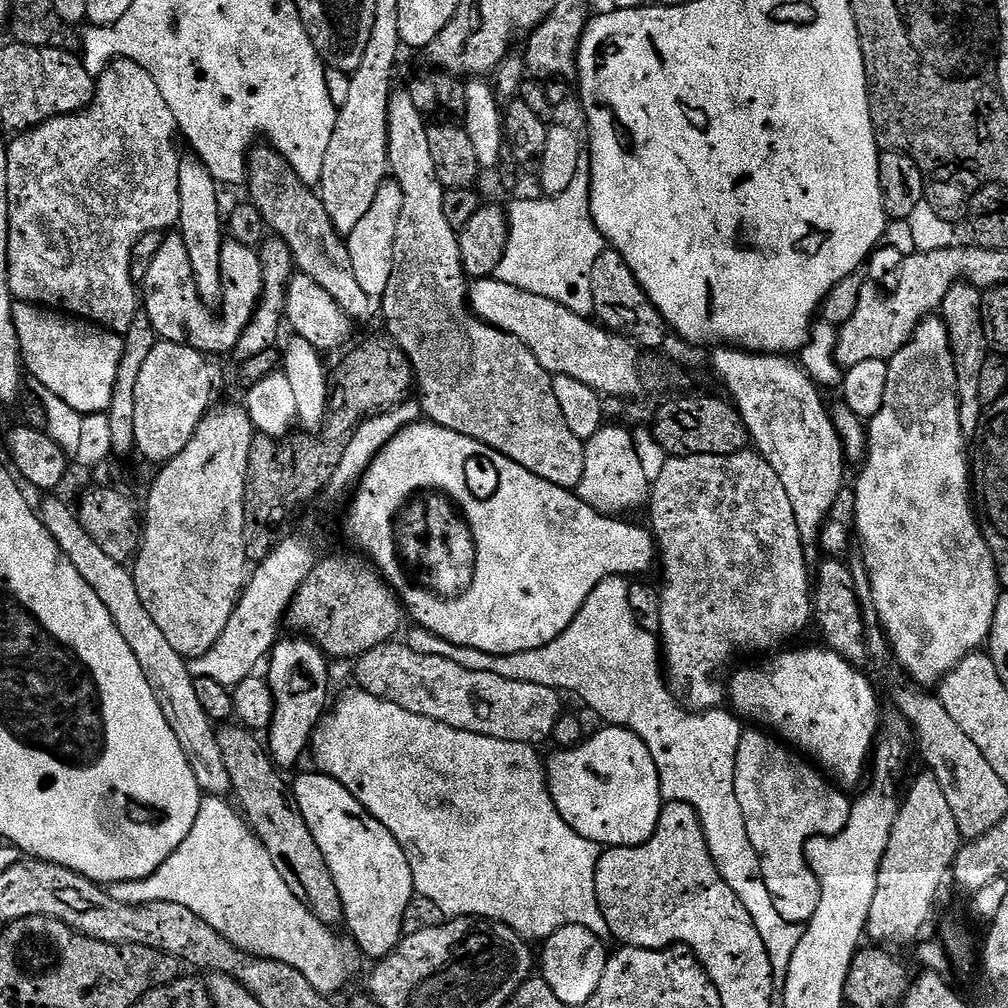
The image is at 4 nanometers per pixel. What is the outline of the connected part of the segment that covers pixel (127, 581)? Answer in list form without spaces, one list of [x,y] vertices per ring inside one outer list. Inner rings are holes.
[[[56,494],[49,495],[45,499],[48,501],[42,506],[39,505],[40,520],[54,538],[54,542],[58,542],[62,554],[66,554],[66,558],[70,558],[74,570],[78,570],[78,574],[82,574],[82,578],[86,578],[86,582],[90,582],[90,590],[94,590],[94,594],[98,594],[102,606],[106,606],[106,610],[110,610],[110,618],[114,618],[114,626],[118,626],[118,634],[122,634],[122,638],[126,638],[126,646],[130,646],[130,650],[134,650],[134,658],[138,658],[138,666],[142,666],[142,674],[146,674],[146,682],[150,682],[150,690],[154,690],[154,698],[158,698],[158,706],[162,706],[162,714],[166,714],[166,722],[170,722],[170,730],[174,730],[174,738],[178,738],[178,746],[182,746],[182,754],[186,754],[186,762],[190,762],[190,770],[194,770],[194,778],[198,778],[201,793],[209,796],[227,797],[231,793],[232,783],[230,782],[230,773],[226,771],[226,762],[222,762],[222,746],[218,746],[216,737],[218,728],[202,710],[201,703],[198,702],[197,692],[194,691],[194,679],[187,670],[188,660],[182,654],[178,654],[174,650],[174,646],[170,646],[170,641],[164,637],[162,630],[158,630],[154,618],[150,618],[150,614],[146,614],[146,610],[140,605],[138,586],[134,582],[131,571],[125,565],[114,562],[114,558],[107,556],[98,547],[98,542],[94,542],[94,538],[90,538],[90,534],[86,534],[77,509],[73,505],[71,508],[66,501],[59,500],[58,497],[59,495]]]

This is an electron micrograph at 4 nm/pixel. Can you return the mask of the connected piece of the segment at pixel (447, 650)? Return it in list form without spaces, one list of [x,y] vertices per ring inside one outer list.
[[[607,576],[605,580],[598,582],[598,586],[594,586],[592,593],[584,599],[582,610],[578,610],[574,622],[570,622],[570,626],[566,626],[566,630],[558,634],[554,642],[529,652],[519,652],[513,656],[491,656],[482,650],[453,648],[433,632],[428,632],[419,626],[412,626],[406,636],[406,642],[418,654],[445,656],[466,666],[466,670],[482,670],[498,674],[502,678],[534,682],[547,688],[563,690],[565,693],[573,692],[574,695],[584,699],[583,703],[587,707],[598,710],[598,714],[602,714],[602,718],[609,725],[629,728],[631,732],[636,732],[638,738],[646,742],[654,762],[666,766],[666,784],[667,787],[668,784],[672,787],[671,799],[690,805],[698,814],[706,846],[710,850],[718,874],[722,874],[726,886],[730,886],[730,890],[738,894],[738,902],[746,906],[746,914],[754,918],[754,926],[758,926],[758,934],[762,934],[762,942],[766,942],[766,954],[770,954],[775,987],[782,990],[786,986],[790,958],[794,950],[798,950],[798,942],[802,938],[805,925],[786,922],[786,918],[782,918],[782,914],[774,910],[770,890],[766,890],[766,882],[762,878],[760,856],[750,842],[750,834],[746,834],[746,818],[742,818],[742,806],[738,806],[738,798],[734,794],[734,762],[742,731],[741,721],[728,710],[693,712],[673,696],[662,671],[662,648],[657,637],[651,632],[642,630],[638,622],[634,622],[634,614],[630,614],[628,585],[629,581],[623,576]]]

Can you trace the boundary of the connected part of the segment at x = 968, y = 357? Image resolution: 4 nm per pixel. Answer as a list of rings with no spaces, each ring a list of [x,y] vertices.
[[[961,282],[950,290],[950,294],[946,294],[946,298],[942,302],[939,310],[945,326],[948,328],[948,337],[952,343],[952,353],[956,359],[956,373],[958,374],[958,398],[960,399],[960,425],[965,434],[975,433],[976,426],[980,422],[980,413],[982,405],[978,396],[978,382],[981,380],[982,366],[986,362],[986,358],[990,354],[988,351],[988,343],[984,337],[982,330],[982,292],[981,289],[975,288],[973,284]]]

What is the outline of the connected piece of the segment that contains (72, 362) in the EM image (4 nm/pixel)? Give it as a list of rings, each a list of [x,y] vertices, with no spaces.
[[[39,304],[12,305],[23,367],[39,387],[50,390],[81,414],[107,413],[124,353],[123,335]]]

